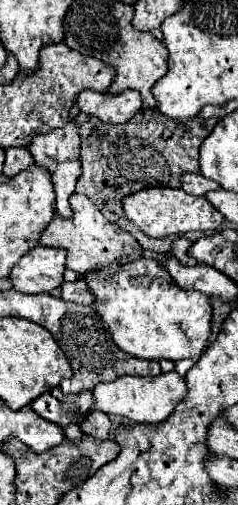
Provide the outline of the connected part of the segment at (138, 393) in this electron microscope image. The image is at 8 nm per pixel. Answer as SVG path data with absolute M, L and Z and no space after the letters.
M163 372L155 378L143 378L143 376L121 376L113 382L97 384L93 390L95 396L95 410L101 410L105 414L125 416L139 424L161 424L173 408L185 398L187 386L185 380L177 372Z

